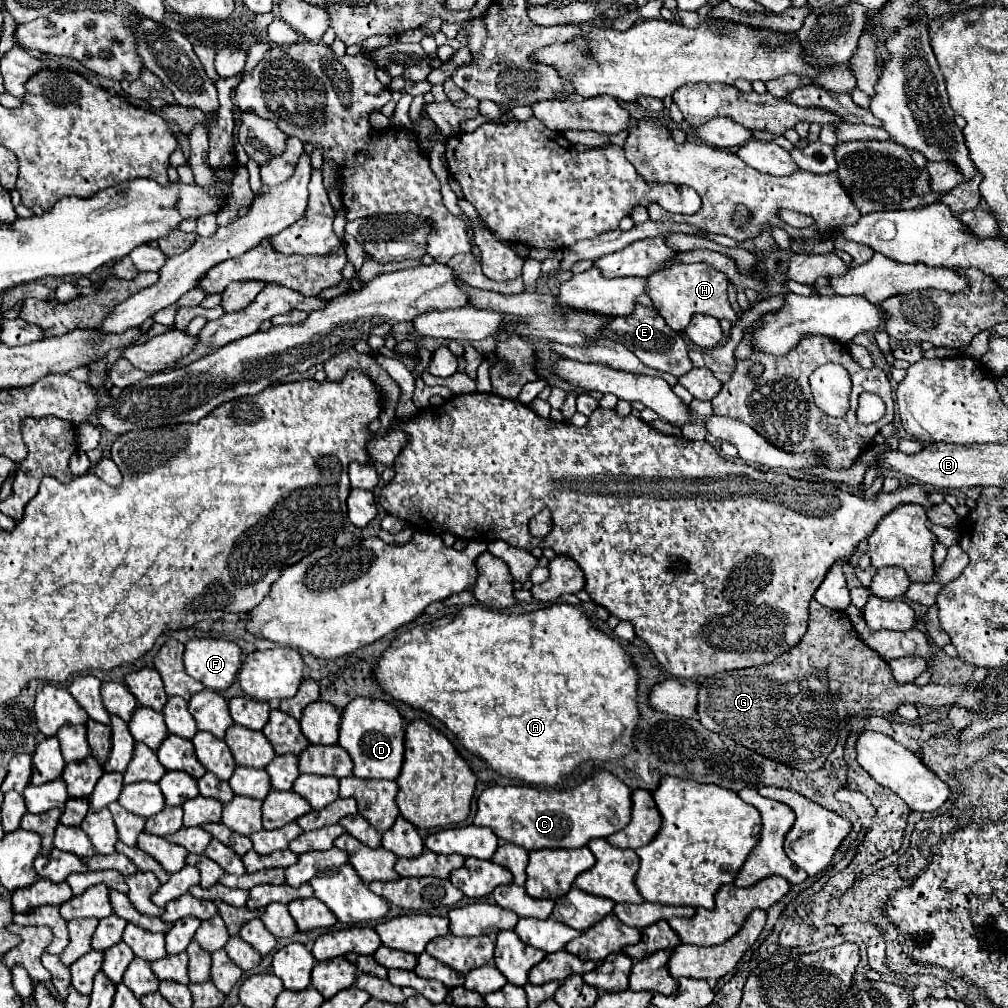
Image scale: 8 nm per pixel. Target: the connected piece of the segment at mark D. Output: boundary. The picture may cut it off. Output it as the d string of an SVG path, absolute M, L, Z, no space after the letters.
M358 697L342 711L338 743L354 761L354 777L360 779L396 779L404 759L404 727L400 713L386 701Z

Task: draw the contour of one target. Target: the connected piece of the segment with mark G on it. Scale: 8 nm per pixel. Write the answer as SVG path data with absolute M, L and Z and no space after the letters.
M814 599L810 601L810 621L808 633L802 637L798 645L782 653L772 663L760 667L748 667L740 671L722 671L710 677L704 677L698 687L698 713L696 719L710 731L722 733L738 745L746 745L746 749L754 749L754 753L764 753L766 757L784 763L792 769L812 773L818 771L826 757L832 753L840 729L846 721L862 711L862 709L880 709L882 713L894 713L898 705L912 703L912 705L926 705L926 707L940 707L940 705L958 705L972 711L982 711L982 703L986 701L986 687L984 685L938 685L928 683L918 687L910 685L896 685L888 663L864 645L854 631L846 613L838 613L818 605Z

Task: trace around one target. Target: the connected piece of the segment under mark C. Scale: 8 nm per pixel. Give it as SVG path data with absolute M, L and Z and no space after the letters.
M592 769L588 779L576 787L554 789L554 787L530 787L530 785L510 785L510 787L488 787L478 797L478 809L474 825L490 827L498 839L520 845L528 851L566 847L584 847L590 839L608 837L620 831L632 813L630 789L606 769Z

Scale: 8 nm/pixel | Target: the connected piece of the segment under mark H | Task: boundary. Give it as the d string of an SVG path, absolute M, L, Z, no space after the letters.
M678 263L646 279L646 293L654 301L658 313L666 319L666 323L674 331L684 331L694 313L712 315L718 321L730 321L732 325L739 323L741 319L728 301L726 287L728 287L726 275L706 263L690 263L690 265Z

